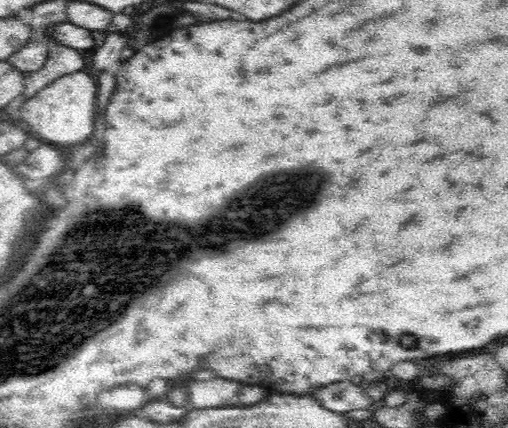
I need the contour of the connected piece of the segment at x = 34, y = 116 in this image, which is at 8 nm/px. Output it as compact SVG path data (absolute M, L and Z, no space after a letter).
M77 71L47 84L33 98L18 103L18 117L22 125L32 134L49 140L51 144L81 144L85 142L95 128L95 98L97 98L97 80L93 73Z

